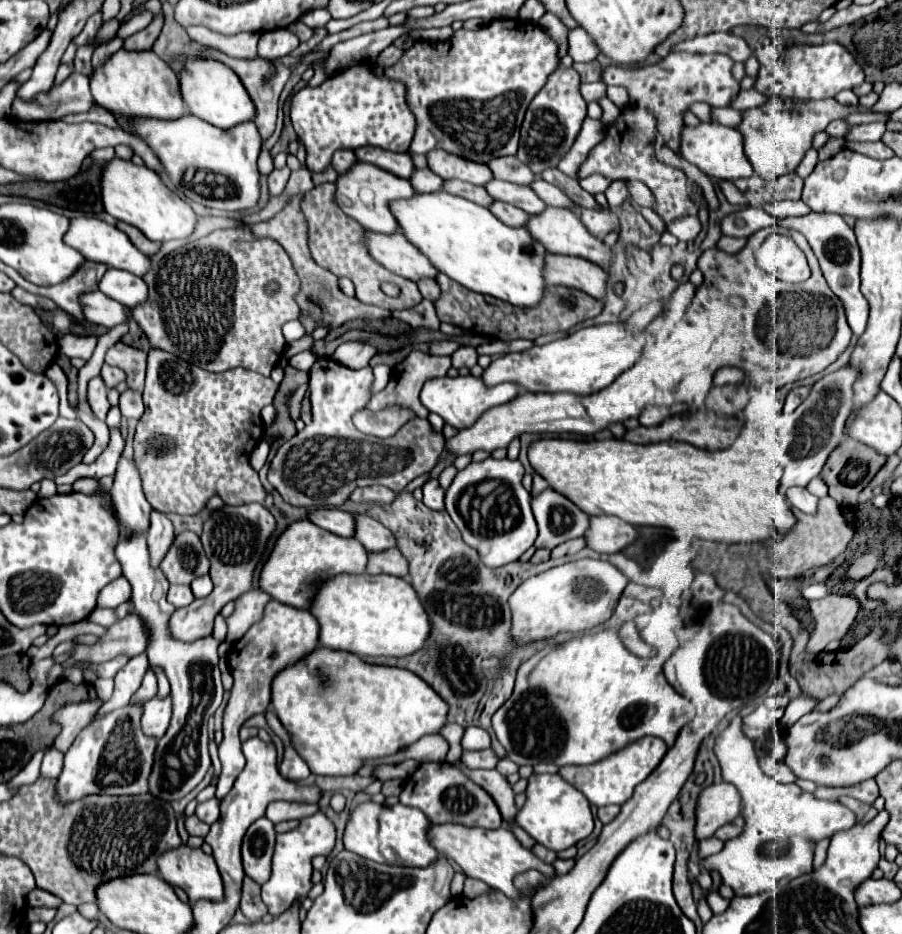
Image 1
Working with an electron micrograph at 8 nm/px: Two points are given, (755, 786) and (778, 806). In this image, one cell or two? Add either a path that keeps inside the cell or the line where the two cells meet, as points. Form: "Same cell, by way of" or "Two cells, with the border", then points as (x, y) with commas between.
Same cell, by way of (768, 798)

